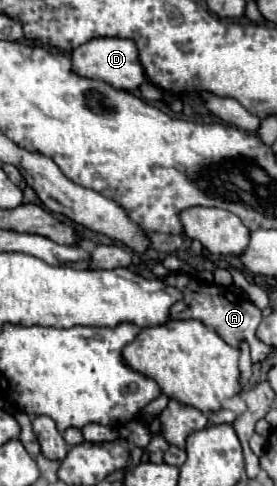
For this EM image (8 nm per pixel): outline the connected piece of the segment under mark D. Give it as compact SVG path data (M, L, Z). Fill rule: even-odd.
M121 37L89 39L81 47L73 49L71 59L73 59L73 71L75 73L79 73L81 77L89 77L89 79L101 79L101 81L113 85L115 89L135 91L147 79L141 63L139 63L137 45L131 39L121 39Z

